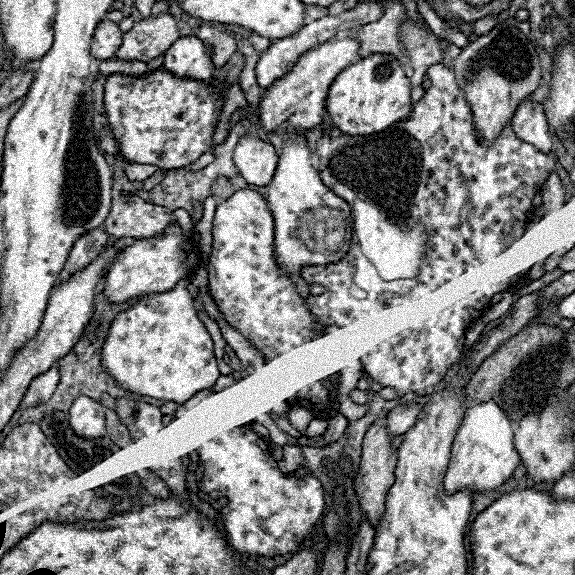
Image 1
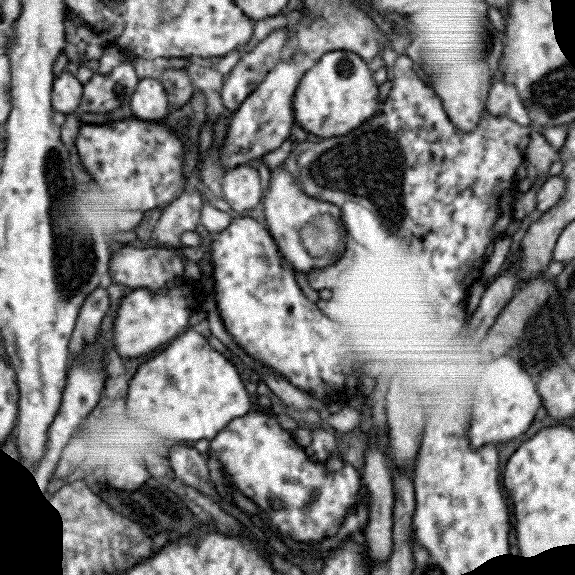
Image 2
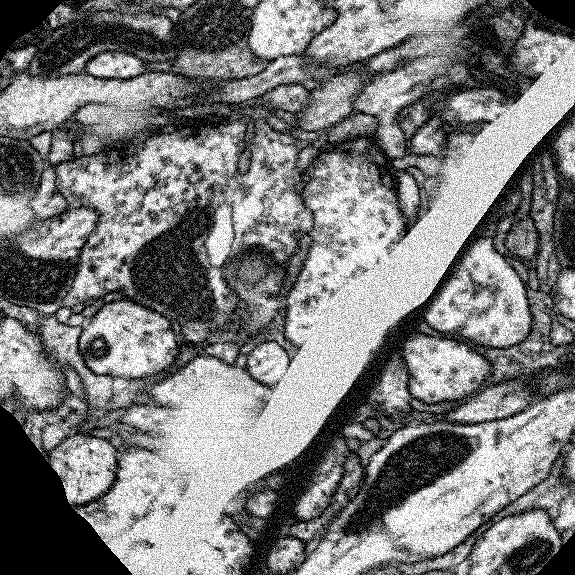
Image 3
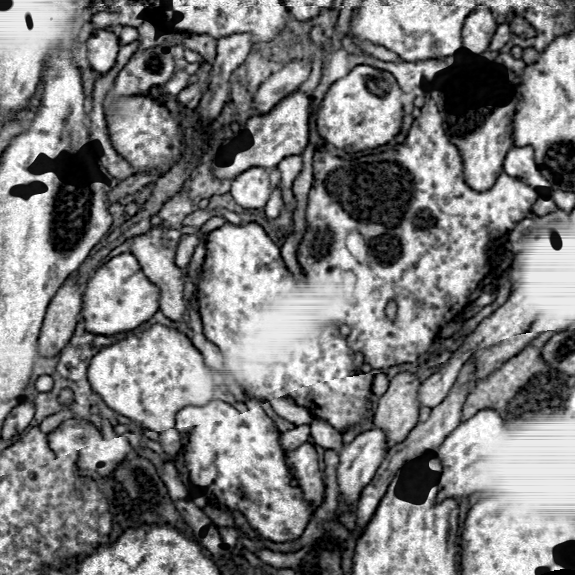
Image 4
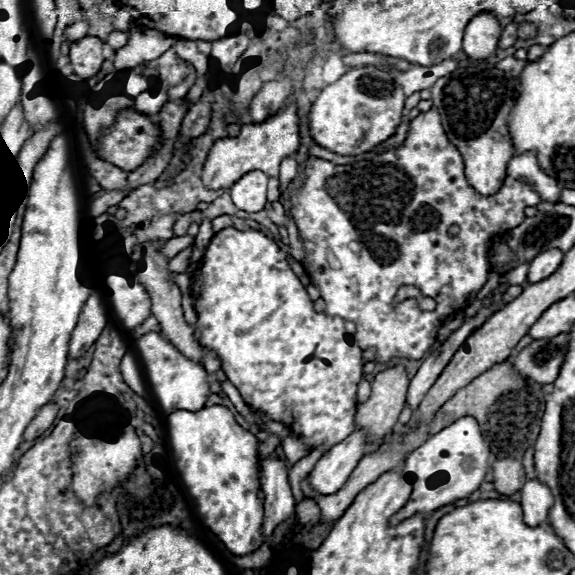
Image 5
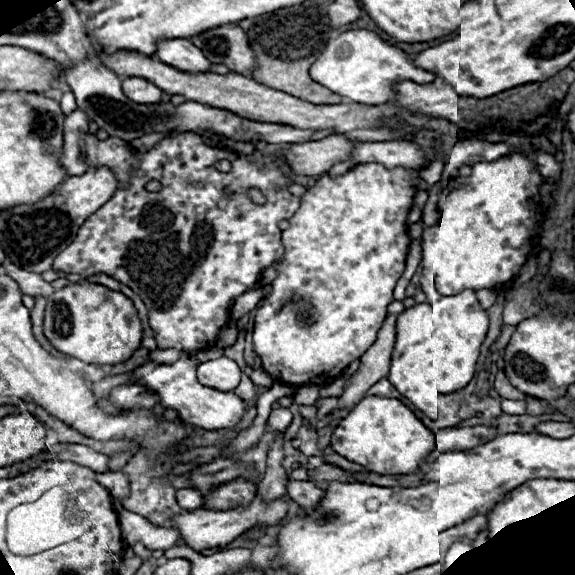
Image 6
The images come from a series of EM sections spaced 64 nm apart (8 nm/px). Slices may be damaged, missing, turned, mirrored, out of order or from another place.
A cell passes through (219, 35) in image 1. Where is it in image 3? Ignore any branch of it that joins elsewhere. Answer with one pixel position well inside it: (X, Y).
(265, 502)

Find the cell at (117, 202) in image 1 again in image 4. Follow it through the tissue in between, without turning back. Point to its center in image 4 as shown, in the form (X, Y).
(156, 251)

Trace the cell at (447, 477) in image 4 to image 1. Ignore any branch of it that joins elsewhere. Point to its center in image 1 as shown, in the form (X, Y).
(484, 452)

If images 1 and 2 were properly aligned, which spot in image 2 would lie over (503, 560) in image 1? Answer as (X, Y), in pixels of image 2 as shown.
(543, 492)

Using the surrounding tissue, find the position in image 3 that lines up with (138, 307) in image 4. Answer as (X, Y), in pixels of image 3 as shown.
(440, 351)

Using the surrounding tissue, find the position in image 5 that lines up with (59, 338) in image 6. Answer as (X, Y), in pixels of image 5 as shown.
(359, 75)

